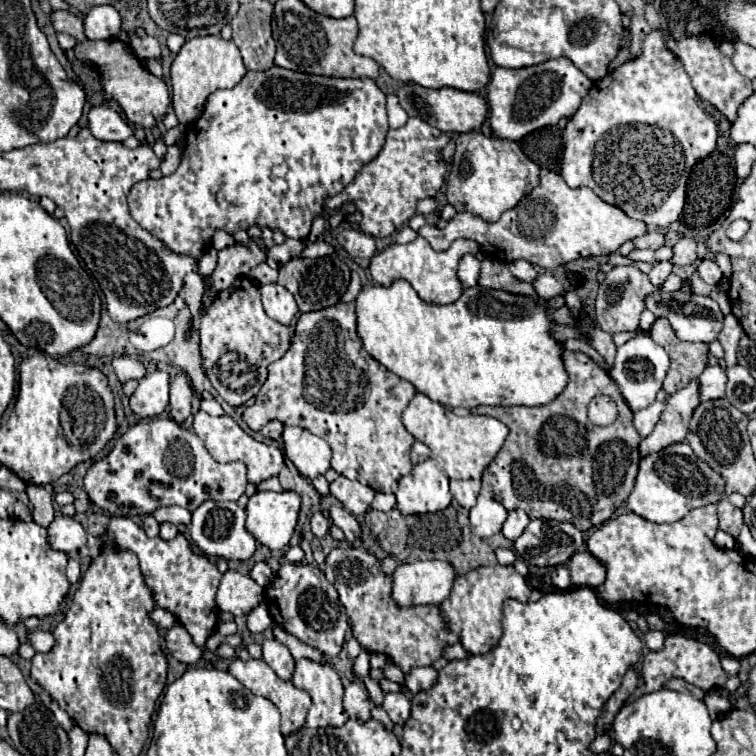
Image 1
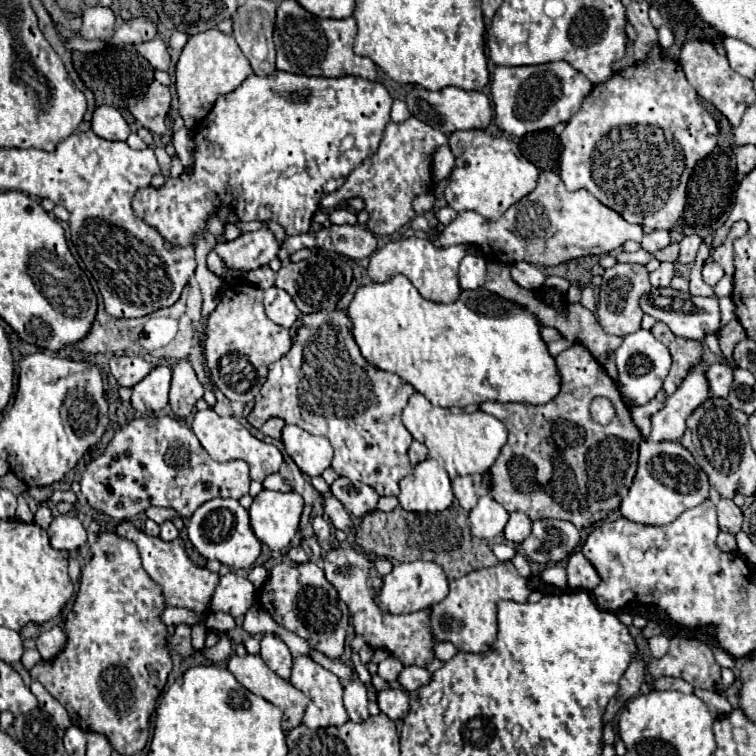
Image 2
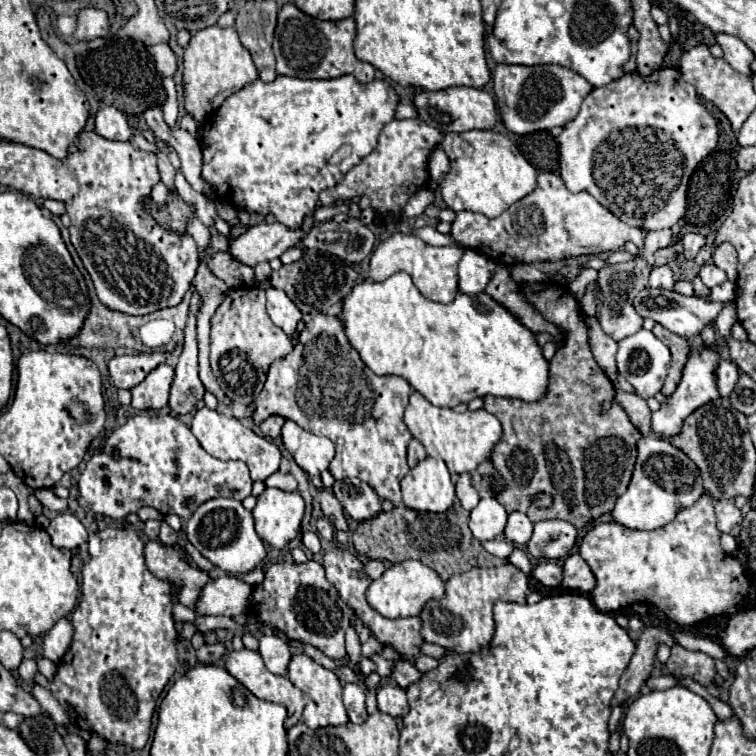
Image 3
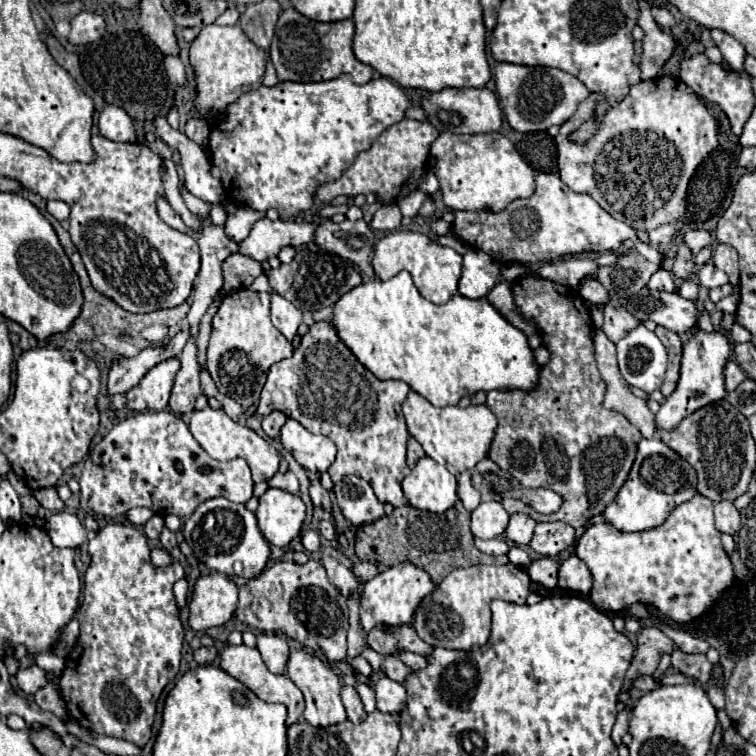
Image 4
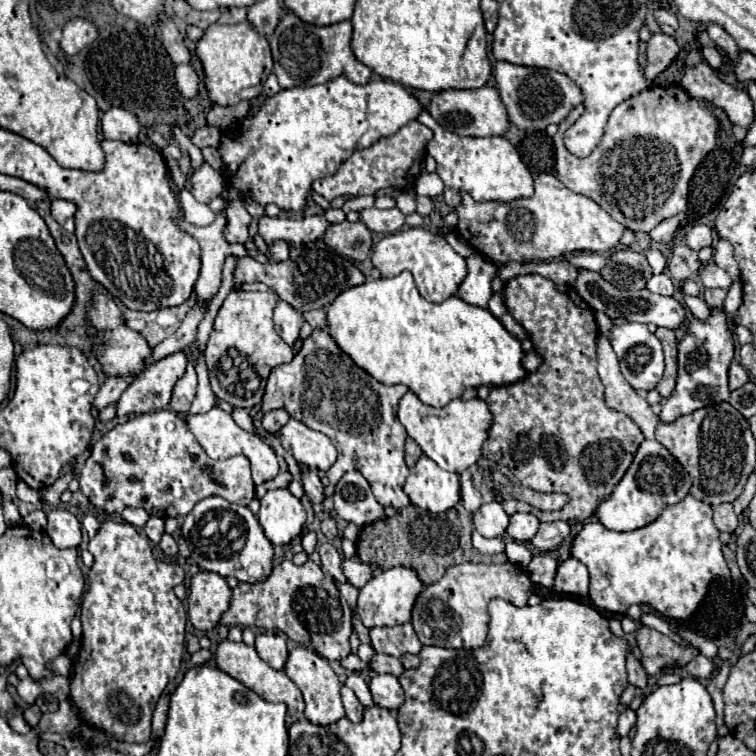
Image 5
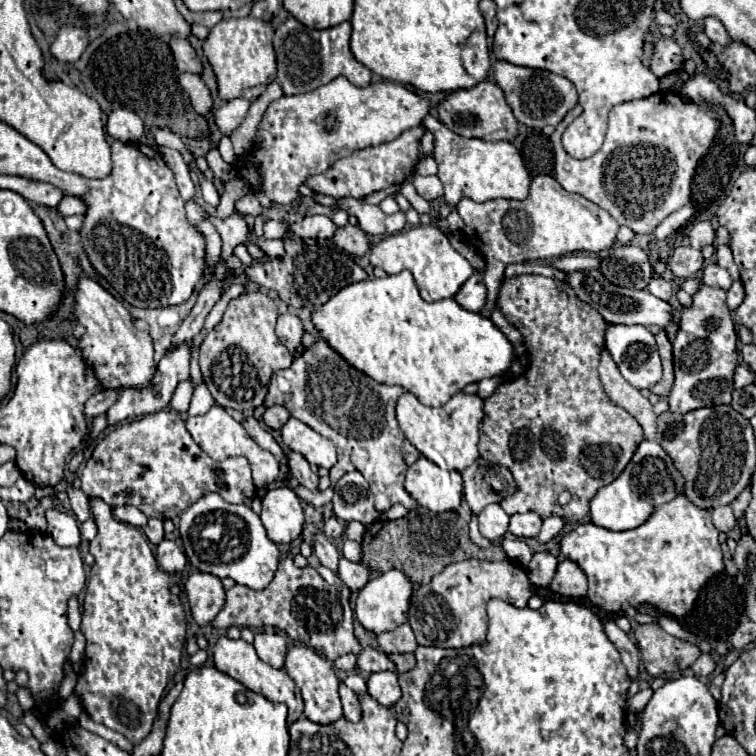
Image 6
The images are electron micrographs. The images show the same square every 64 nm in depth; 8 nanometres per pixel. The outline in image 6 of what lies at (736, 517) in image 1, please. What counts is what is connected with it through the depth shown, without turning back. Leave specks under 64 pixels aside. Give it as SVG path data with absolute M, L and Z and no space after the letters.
M730 506L714 508L714 510L712 510L712 520L714 520L714 526L716 526L720 532L730 532L730 530L736 526L736 518L734 518Z

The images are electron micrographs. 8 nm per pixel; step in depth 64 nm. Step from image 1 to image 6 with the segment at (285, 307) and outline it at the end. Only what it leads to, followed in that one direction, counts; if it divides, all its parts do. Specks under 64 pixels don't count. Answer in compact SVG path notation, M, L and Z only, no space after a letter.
M282 314L278 316L278 326L276 326L276 336L280 338L280 342L294 352L304 336L304 326L300 322L300 318L296 314Z

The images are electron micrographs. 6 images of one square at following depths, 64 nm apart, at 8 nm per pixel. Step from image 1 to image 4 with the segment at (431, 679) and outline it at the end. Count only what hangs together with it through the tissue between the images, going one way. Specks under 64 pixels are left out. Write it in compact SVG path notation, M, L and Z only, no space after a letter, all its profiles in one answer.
M384 656L384 660L382 660L382 672L388 676L388 678L392 678L392 680L396 680L396 682L404 682L404 676L408 676L408 672L412 672L406 664L402 664L398 658L394 658L394 656Z

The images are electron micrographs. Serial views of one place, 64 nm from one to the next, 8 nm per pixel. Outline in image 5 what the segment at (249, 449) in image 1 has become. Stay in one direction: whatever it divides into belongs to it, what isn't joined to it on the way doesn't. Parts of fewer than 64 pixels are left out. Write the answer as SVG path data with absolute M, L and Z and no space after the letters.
M214 406L214 408L212 408L210 412L206 412L206 414L188 416L186 422L188 422L190 432L194 434L194 438L198 440L198 444L206 450L206 454L208 454L210 458L214 458L214 460L226 460L226 458L232 458L232 456L236 456L236 454L244 454L244 456L250 460L250 464L252 464L252 480L254 480L256 486L258 486L258 484L264 484L264 482L268 482L268 480L272 480L272 478L276 478L276 474L278 474L278 460L276 460L274 450L272 450L264 440L260 440L258 436L244 432L244 430L234 422L234 418L232 418L228 412L224 412L222 408Z

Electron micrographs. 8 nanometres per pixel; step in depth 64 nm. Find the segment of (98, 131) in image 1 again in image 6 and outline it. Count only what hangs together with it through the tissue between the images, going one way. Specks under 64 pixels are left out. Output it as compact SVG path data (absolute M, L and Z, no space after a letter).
M116 108L112 110L112 114L108 116L108 124L106 124L106 132L126 144L136 144L140 140L140 136L144 134L144 122L142 118L126 108Z

